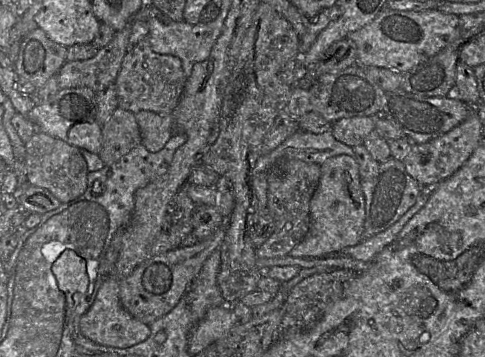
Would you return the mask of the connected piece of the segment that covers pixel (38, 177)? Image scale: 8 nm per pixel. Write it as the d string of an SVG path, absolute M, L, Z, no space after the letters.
M37 131L26 147L26 183L47 189L61 203L68 203L84 194L87 189L87 162L79 148Z

